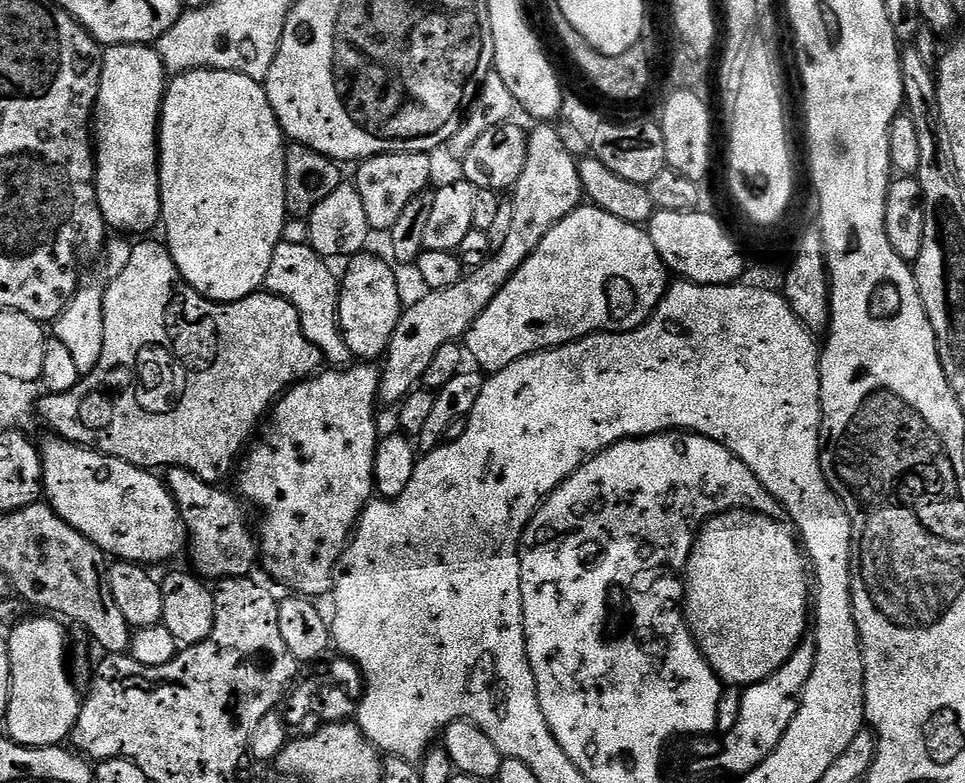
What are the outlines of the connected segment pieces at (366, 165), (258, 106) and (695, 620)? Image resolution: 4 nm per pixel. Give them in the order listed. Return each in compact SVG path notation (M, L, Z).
M391 152L359 161L357 168L360 169L356 172L354 183L366 210L366 222L373 233L391 232L403 208L410 203L410 198L431 185L428 183L432 180L432 159L427 152Z
M196 68L192 72L173 75L164 89L164 103L160 106L160 130L158 133L158 151L160 153L160 218L162 229L168 237L166 243L184 281L195 292L214 300L218 304L238 302L242 298L252 296L264 288L264 279L270 270L270 258L274 258L274 250L284 238L284 226L288 223L288 207L286 206L286 170L284 169L284 153L286 137L280 129L278 118L270 106L264 85L254 78L246 78L246 74L214 70L213 68Z
M733 510L724 512L721 516L713 516L707 520L700 531L696 533L696 540L692 544L692 553L688 564L684 568L682 577L684 582L684 618L688 622L688 628L692 631L692 637L696 639L696 645L700 647L700 653L706 658L706 662L716 672L716 676L725 685L737 684L743 690L753 684L762 682L770 674L774 674L794 654L794 650L805 639L810 628L810 576L806 571L806 556L798 543L797 537L784 529L785 525L779 520L772 520L760 512L747 510Z

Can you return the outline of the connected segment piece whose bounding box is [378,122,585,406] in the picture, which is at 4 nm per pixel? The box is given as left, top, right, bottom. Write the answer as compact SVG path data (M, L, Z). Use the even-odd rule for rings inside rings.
M540 122L536 129L528 132L528 149L526 150L526 166L522 170L522 178L518 178L516 187L511 189L510 203L514 210L514 218L510 222L510 230L502 246L493 251L491 258L467 274L461 275L454 286L446 286L446 290L428 290L421 300L405 307L400 314L400 321L390 338L390 346L382 360L383 372L380 378L379 403L399 405L412 392L426 374L426 366L434 359L434 354L442 350L442 346L455 344L467 337L472 323L481 316L494 302L494 298L510 282L512 275L538 250L538 242L554 230L562 218L566 218L575 208L581 207L585 199L584 187L580 181L580 166L577 157L569 154L560 141L560 133L551 123Z

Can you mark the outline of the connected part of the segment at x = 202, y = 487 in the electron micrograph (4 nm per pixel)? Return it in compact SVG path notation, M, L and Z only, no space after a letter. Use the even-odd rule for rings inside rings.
M185 468L167 469L166 483L184 521L190 552L192 548L191 567L212 582L247 577L258 564L258 540L253 525L248 525L245 505L231 491L223 492L223 487L207 484Z

